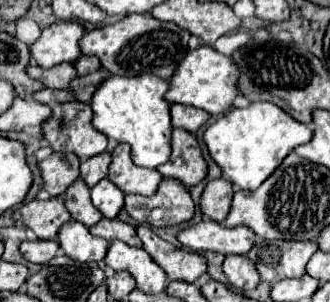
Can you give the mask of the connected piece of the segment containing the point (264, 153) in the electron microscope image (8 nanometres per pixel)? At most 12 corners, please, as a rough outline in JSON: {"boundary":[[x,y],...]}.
{"boundary":[[273,103],[205,131],[223,175],[255,191],[313,131]]}

